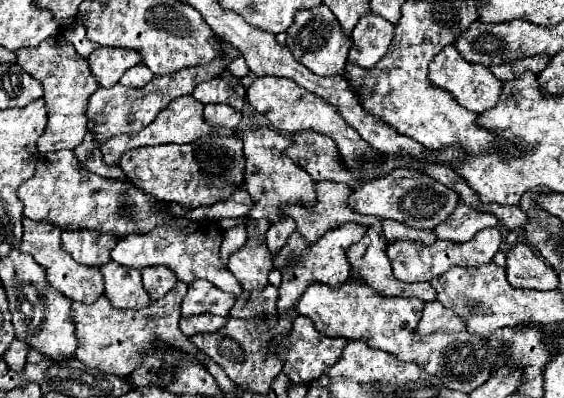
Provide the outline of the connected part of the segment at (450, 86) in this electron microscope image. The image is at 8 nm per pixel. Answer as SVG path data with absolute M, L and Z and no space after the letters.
M448 44L446 48L442 48L442 52L438 56L434 56L434 60L430 62L428 78L430 78L430 82L434 86L448 90L464 108L468 108L468 110L472 110L476 114L494 108L494 104L498 102L498 96L502 92L502 82L494 78L490 68L484 66L484 64L466 62L460 56L460 52L454 48L454 44Z

